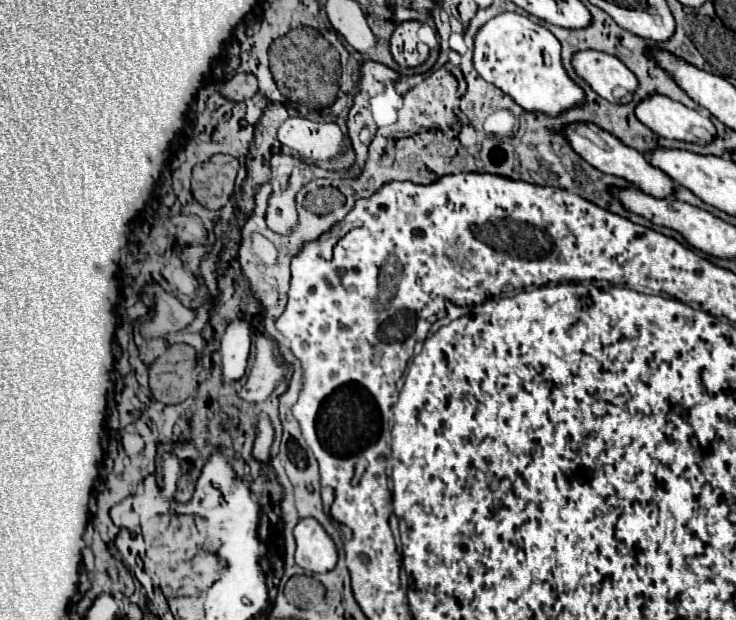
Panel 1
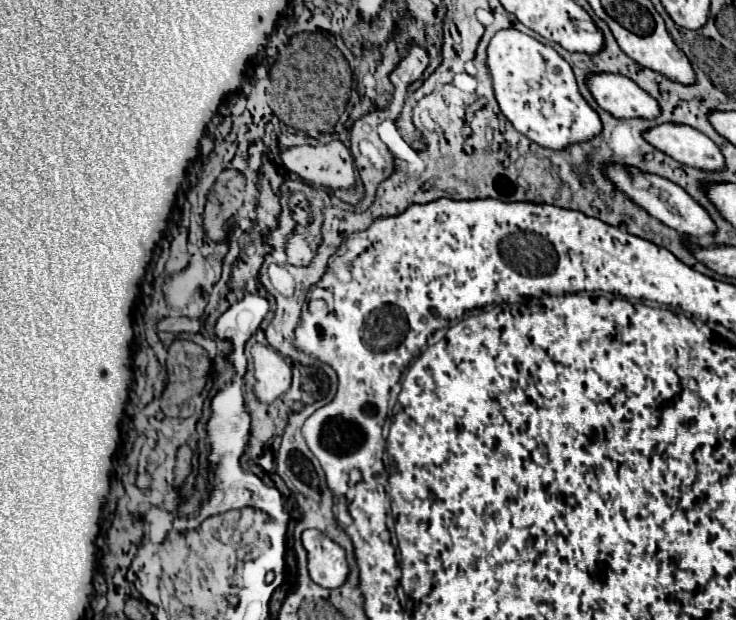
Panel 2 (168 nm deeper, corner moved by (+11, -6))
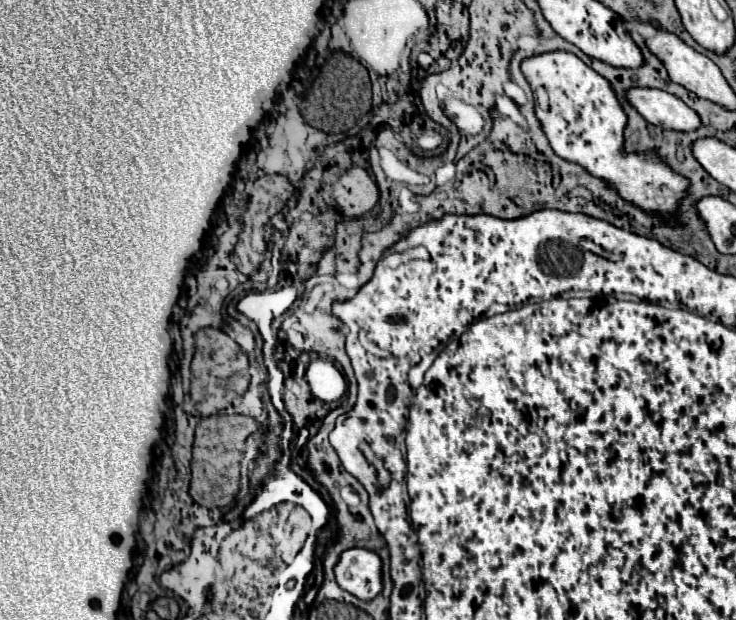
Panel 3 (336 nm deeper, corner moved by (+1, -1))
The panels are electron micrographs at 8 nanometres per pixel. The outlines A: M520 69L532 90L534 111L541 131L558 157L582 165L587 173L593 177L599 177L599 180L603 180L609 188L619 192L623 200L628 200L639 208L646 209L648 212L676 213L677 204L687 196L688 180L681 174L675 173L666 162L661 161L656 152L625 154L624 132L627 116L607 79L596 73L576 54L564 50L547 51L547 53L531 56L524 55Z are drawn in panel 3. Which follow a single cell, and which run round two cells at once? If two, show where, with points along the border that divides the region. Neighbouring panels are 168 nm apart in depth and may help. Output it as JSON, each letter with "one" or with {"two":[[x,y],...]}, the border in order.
{"A":"one"}

